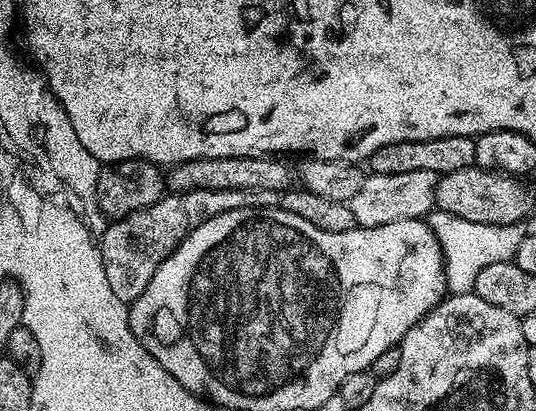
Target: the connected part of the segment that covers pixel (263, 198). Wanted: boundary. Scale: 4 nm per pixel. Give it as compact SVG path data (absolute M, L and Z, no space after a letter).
M199 189L198 191L186 191L185 193L169 192L161 197L158 203L154 203L145 209L134 211L122 219L111 222L105 228L103 237L100 238L102 263L106 267L106 279L110 283L110 291L114 291L114 295L118 295L118 299L122 299L125 303L136 301L138 295L142 295L142 291L146 291L154 271L158 271L158 267L164 264L164 260L172 256L173 251L184 242L186 235L190 235L190 231L194 231L194 227L198 227L202 223L206 223L206 219L214 219L226 211L234 211L235 209L257 211L259 209L277 208L280 204L280 198L281 194L274 191L214 191L213 189Z

